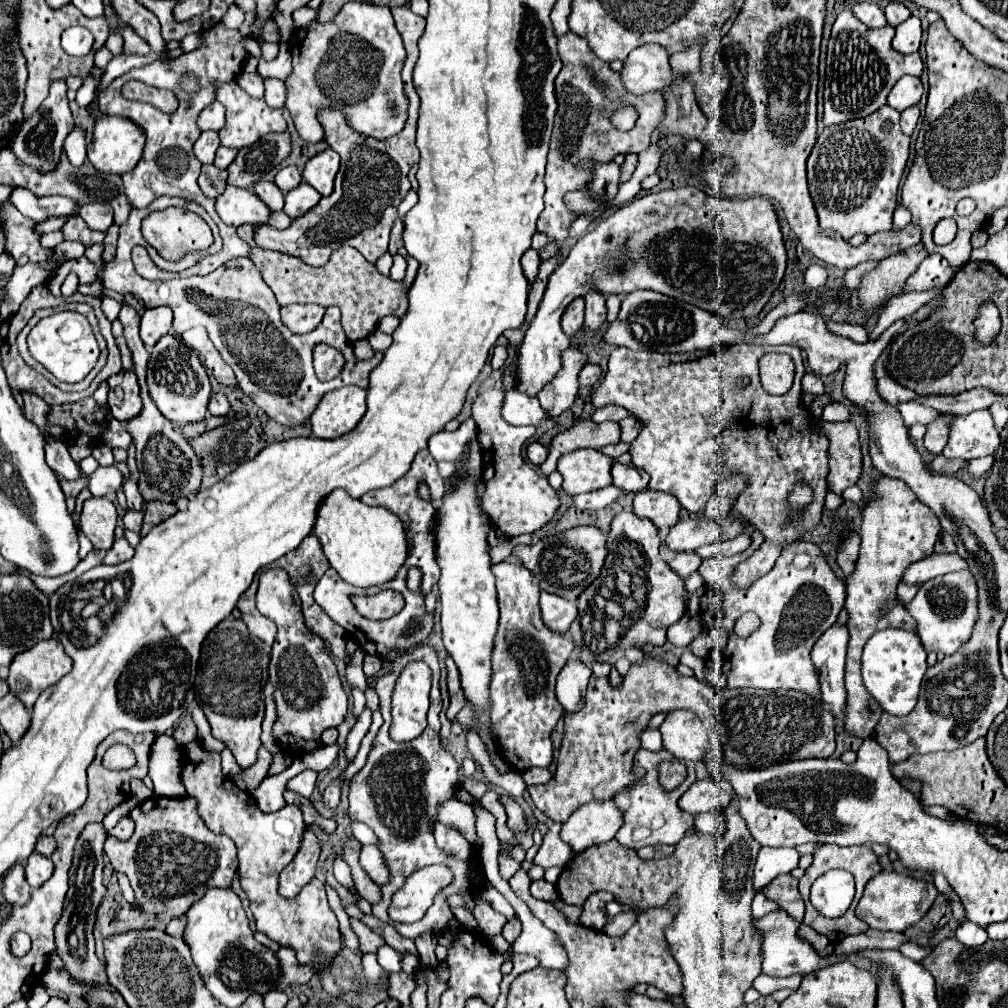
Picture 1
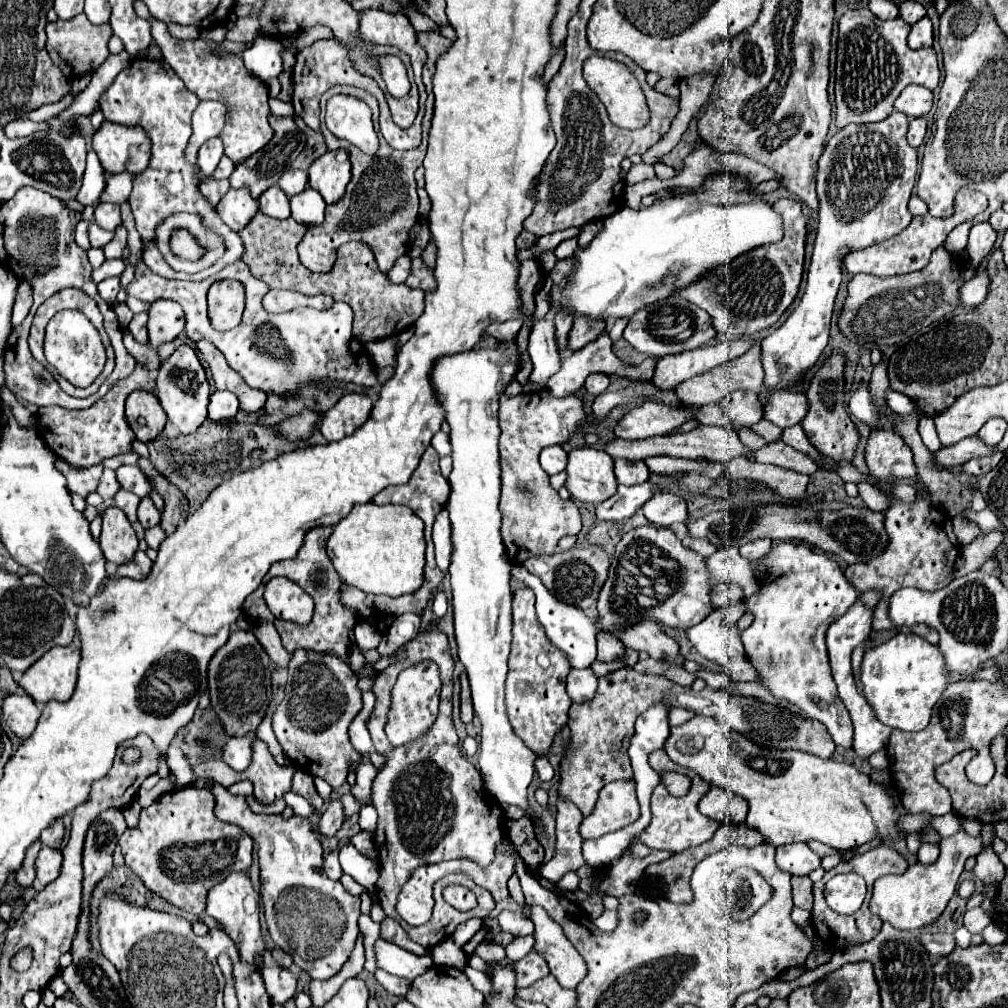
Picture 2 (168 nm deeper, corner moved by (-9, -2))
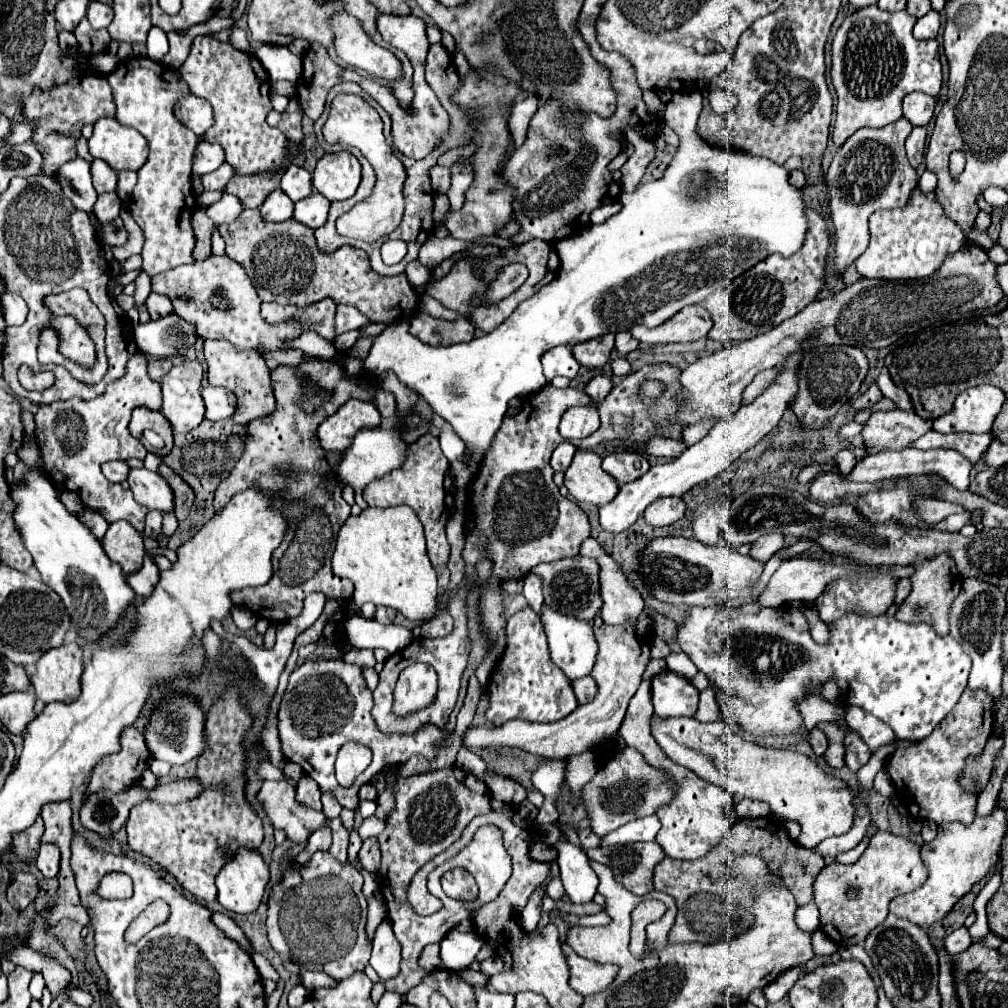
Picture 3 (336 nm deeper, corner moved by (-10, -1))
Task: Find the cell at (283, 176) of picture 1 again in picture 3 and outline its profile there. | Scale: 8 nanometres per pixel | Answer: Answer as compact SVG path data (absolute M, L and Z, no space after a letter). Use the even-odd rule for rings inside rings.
M292 165L284 171L280 187L292 201L300 201L312 193L312 175L306 169Z

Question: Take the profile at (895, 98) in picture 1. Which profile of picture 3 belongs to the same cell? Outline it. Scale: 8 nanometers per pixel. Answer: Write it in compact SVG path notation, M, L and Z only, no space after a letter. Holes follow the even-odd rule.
M910 93L904 97L904 117L916 127L928 125L934 113L936 99L926 93Z

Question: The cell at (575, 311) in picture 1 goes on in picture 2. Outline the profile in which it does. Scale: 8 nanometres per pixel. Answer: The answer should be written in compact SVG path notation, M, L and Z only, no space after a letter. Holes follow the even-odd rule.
M577 316L573 322L573 328L569 332L569 348L579 350L585 344L589 344L601 330L605 328L605 322L601 318L591 318L591 316Z

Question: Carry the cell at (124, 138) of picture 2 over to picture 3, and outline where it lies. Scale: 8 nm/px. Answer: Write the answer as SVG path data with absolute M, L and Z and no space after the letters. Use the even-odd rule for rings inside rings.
M102 117L94 123L88 149L94 159L106 161L116 171L138 171L148 159L148 141L144 135L132 127L120 125L114 117Z

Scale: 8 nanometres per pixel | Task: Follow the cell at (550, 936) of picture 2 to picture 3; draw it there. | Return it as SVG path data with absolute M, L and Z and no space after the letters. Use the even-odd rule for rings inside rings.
M566 943L562 945L570 965L570 987L580 995L596 995L610 987L610 983L618 977L618 965L612 963L596 963L576 955Z

